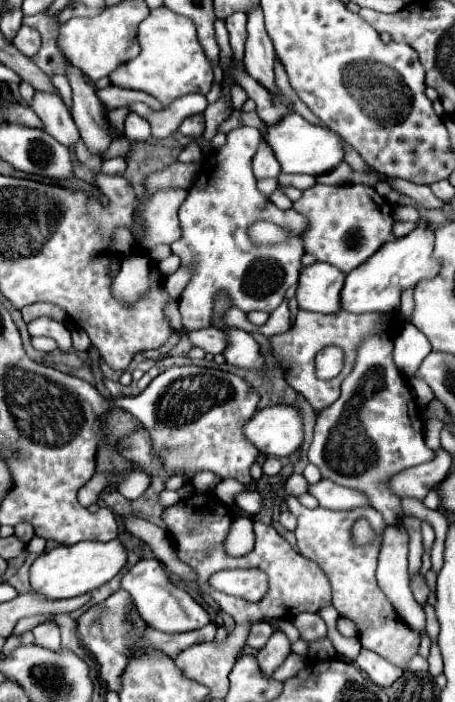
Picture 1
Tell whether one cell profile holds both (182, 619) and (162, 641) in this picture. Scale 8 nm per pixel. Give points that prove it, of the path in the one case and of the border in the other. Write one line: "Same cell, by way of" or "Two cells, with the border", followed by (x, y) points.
Two cells, with the border (150, 628), (168, 634), (186, 633), (187, 631), (201, 629), (201, 627), (204, 627), (205, 625), (208, 625), (210, 622), (213, 621)

